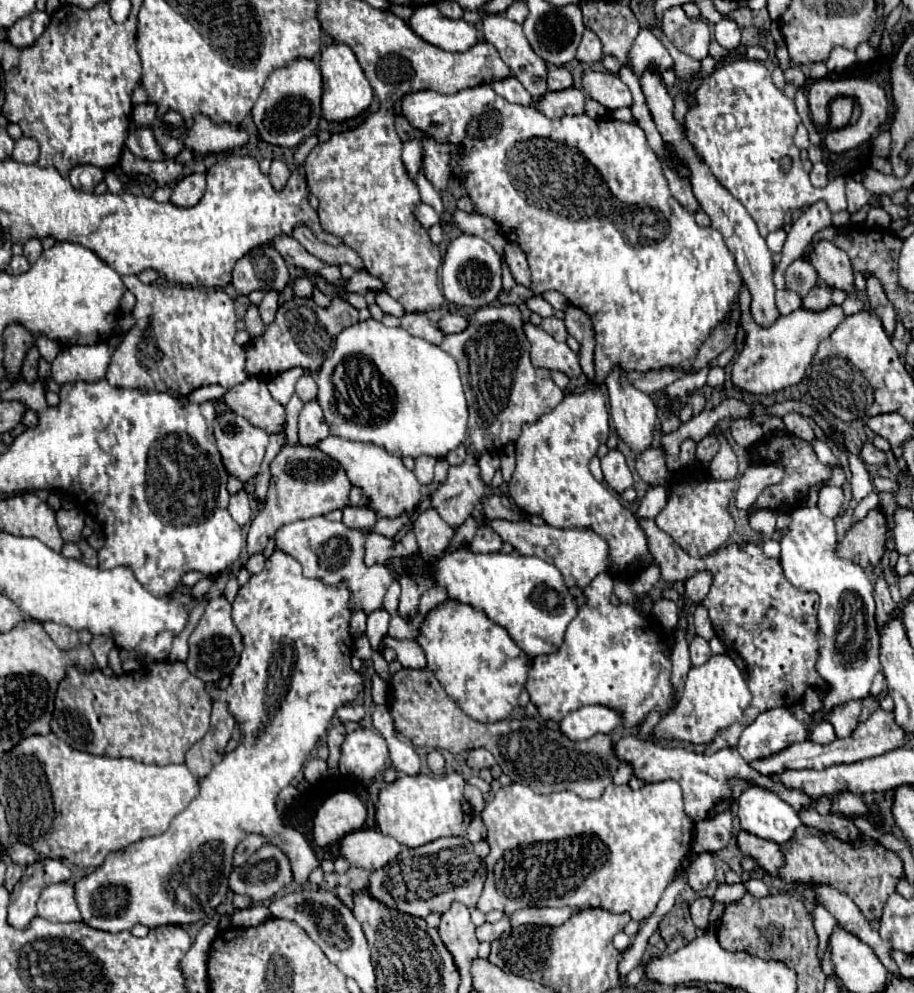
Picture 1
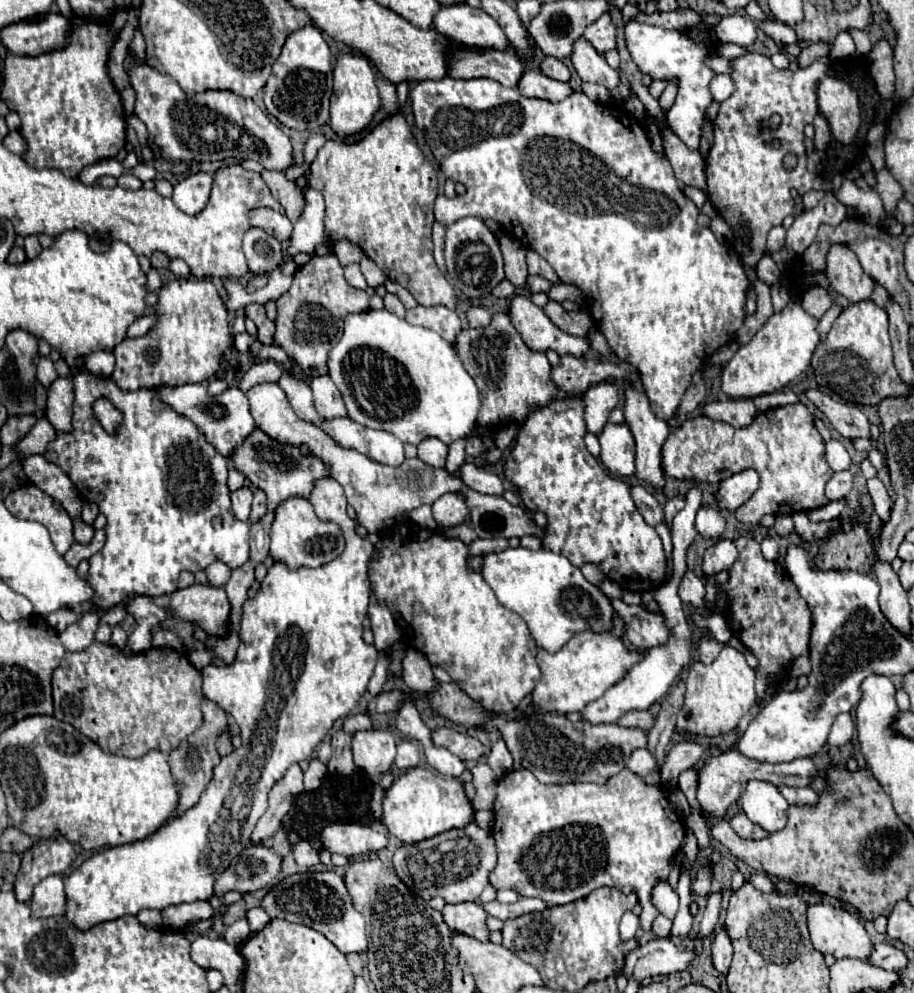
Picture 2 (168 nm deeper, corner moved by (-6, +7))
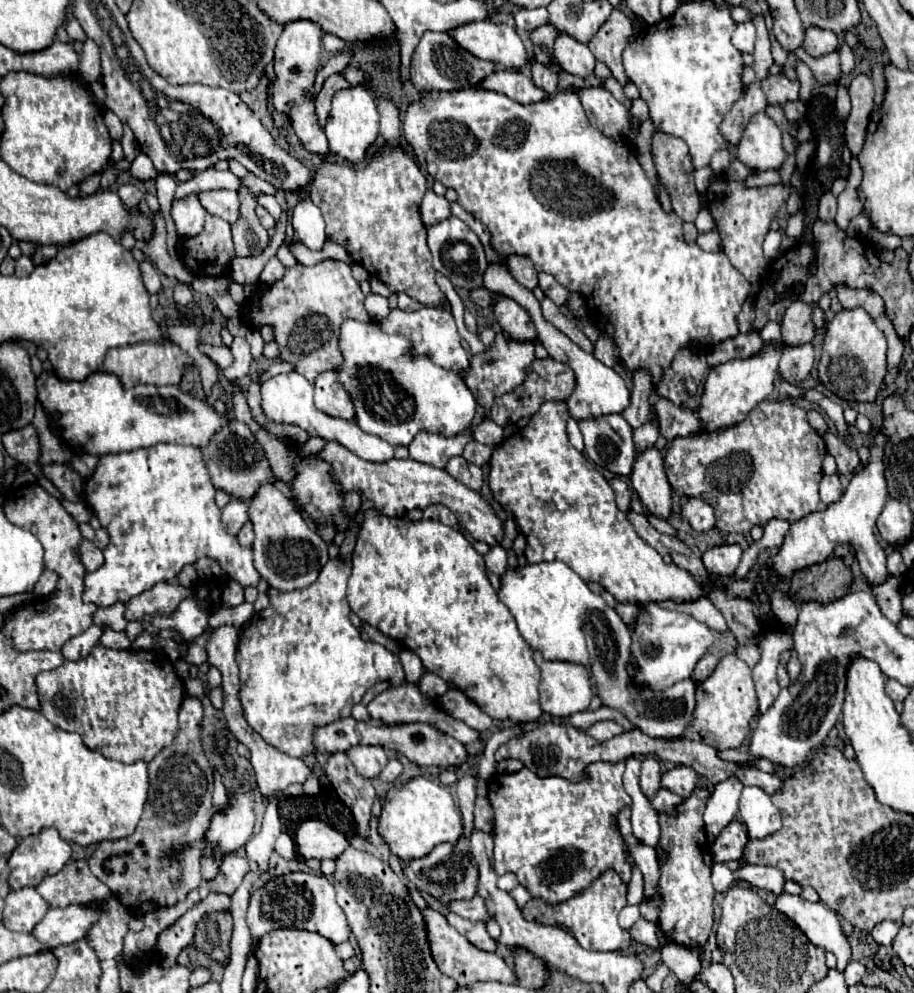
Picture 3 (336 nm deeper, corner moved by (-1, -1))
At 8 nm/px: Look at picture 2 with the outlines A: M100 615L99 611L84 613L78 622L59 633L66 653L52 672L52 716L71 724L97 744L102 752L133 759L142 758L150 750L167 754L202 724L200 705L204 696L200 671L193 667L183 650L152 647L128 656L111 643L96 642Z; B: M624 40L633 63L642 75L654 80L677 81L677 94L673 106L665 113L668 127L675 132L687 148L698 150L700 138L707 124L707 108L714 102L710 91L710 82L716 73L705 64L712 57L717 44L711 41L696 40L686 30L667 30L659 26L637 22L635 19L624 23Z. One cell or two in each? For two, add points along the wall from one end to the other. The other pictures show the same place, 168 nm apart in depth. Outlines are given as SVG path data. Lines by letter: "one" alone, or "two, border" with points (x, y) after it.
A: two, border (95, 642), (93, 641), (85, 649), (66, 651)
B: one

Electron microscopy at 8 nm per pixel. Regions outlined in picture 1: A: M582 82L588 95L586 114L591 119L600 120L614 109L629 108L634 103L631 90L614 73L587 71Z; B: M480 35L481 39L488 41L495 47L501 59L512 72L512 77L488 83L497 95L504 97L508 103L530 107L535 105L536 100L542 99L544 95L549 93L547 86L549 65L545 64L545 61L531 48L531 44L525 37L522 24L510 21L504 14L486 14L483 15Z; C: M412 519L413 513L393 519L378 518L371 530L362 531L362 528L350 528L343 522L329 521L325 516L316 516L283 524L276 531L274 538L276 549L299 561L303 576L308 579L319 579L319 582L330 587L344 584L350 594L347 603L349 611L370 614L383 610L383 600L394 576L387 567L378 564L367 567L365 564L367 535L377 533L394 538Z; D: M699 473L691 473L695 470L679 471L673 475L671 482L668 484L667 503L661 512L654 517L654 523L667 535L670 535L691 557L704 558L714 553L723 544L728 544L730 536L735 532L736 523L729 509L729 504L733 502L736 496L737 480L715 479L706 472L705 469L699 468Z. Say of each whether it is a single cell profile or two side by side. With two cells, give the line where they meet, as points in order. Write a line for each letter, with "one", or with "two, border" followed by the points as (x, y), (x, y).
A: two, border (588, 98), (598, 101), (609, 112)
B: two, border (512, 76), (520, 82), (534, 101)
C: one
D: one

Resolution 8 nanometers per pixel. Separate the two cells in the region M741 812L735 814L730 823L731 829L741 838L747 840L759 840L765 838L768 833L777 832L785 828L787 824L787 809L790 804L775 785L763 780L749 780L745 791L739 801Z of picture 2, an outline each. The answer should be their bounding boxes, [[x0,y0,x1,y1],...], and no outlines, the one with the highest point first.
[[739,780,790,833],[728,810,768,840]]

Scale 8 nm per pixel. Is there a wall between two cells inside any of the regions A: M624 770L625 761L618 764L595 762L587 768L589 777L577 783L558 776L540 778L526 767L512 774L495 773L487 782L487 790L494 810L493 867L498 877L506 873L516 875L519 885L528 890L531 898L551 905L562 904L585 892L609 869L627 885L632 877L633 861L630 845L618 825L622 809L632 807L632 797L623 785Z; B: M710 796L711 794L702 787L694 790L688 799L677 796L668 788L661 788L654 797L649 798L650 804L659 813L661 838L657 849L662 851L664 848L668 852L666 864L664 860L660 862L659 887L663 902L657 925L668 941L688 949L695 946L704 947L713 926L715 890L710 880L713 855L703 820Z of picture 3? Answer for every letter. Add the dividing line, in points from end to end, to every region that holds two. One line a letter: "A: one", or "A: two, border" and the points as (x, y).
A: one
B: two, border (685, 799), (676, 809), (675, 815), (659, 814)

